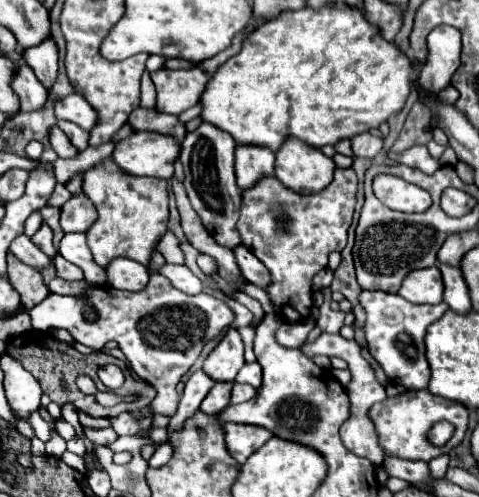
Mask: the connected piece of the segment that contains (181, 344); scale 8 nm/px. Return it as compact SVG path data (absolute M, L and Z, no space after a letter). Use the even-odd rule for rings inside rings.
M159 273L151 275L143 291L123 293L123 290L112 287L97 286L97 289L90 289L86 293L85 300L54 293L47 295L37 307L29 311L33 329L67 329L75 341L91 349L103 349L105 343L117 341L119 349L131 363L131 369L143 381L155 387L157 397L153 399L151 407L155 413L163 415L173 415L177 411L179 395L175 387L195 363L203 345L235 321L235 313L227 307L225 301L207 293L187 295L175 289L171 281ZM87 304L97 310L99 321L88 322L84 319L83 313Z

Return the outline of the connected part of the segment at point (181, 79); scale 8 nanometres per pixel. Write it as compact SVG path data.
M239 33L233 39L229 49L221 51L211 59L205 59L203 63L195 65L189 71L183 71L183 69L171 71L165 67L159 71L153 71L151 79L157 89L157 109L163 113L179 115L189 107L193 107L201 99L201 93L205 91L211 77L215 75L217 67L223 65L229 57L233 57L241 49L241 43L243 43L243 35Z

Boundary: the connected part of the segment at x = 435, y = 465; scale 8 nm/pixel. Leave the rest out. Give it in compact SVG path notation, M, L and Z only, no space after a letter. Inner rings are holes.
M439 455L428 463L431 476L435 479L444 477L449 467L449 455Z

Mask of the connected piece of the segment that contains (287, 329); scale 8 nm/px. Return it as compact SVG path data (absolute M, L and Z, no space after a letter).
M309 317L301 323L287 323L287 325L281 325L277 329L277 341L285 347L299 347L301 343L305 343L309 331L315 327L315 321Z

